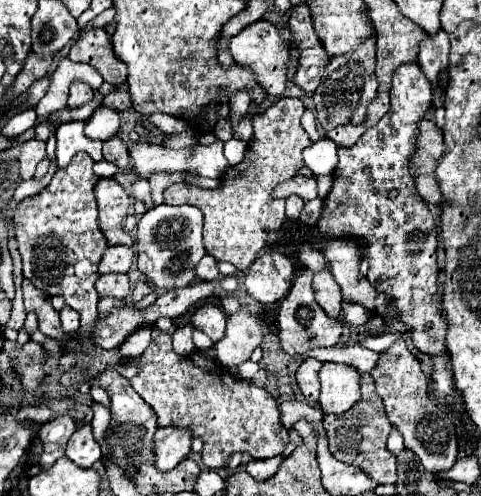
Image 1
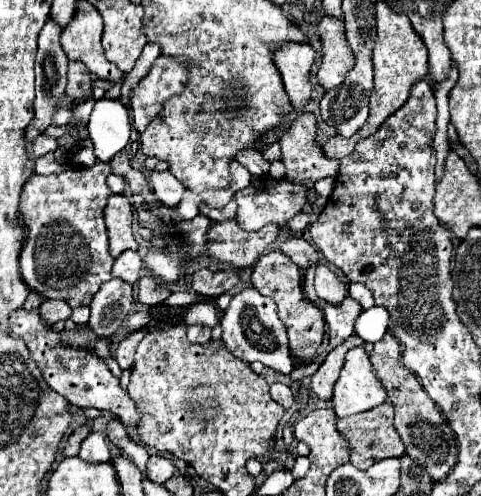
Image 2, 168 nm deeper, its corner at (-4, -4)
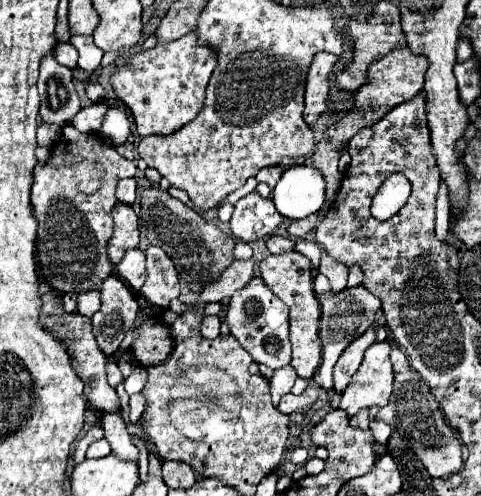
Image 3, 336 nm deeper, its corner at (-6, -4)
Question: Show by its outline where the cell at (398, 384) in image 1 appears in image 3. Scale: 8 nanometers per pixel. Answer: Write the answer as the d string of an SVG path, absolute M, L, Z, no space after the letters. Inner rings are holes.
M398 345L392 347L392 365L394 365L394 393L392 399L386 407L380 409L378 419L386 421L388 425L392 425L412 447L412 451L420 457L420 461L424 463L424 467L428 469L428 473L432 477L448 477L456 471L462 469L462 445L456 439L456 435L452 433L452 429L446 425L440 407L434 399L434 395L430 393L430 387L426 385L426 381L422 381L422 377L410 367L406 355L400 351Z

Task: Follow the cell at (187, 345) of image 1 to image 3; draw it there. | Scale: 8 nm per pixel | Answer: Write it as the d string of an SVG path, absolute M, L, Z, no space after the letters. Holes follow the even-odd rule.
M204 317L202 335L206 339L216 339L220 335L220 319L218 317Z

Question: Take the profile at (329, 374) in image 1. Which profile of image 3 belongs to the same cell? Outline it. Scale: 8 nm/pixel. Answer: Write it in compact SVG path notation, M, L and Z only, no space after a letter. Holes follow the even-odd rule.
M374 343L360 365L352 375L346 391L342 393L340 409L348 415L356 415L364 407L384 407L392 395L392 363L390 363L390 343Z

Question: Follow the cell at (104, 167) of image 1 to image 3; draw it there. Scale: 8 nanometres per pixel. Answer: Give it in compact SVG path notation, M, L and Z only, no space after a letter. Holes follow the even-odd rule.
M122 179L116 189L116 197L120 203L134 205L136 201L136 179Z

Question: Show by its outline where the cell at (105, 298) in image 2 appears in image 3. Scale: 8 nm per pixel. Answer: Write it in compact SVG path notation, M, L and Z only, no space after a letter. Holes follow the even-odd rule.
M110 275L100 291L102 307L92 317L92 325L100 351L104 355L112 355L136 319L138 301L118 275Z

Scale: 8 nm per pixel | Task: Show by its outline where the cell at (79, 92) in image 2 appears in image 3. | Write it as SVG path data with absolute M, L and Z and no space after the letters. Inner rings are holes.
M58 43L56 49L54 49L54 55L56 55L56 61L64 67L70 67L70 69L76 69L76 61L78 61L78 51L72 43Z

